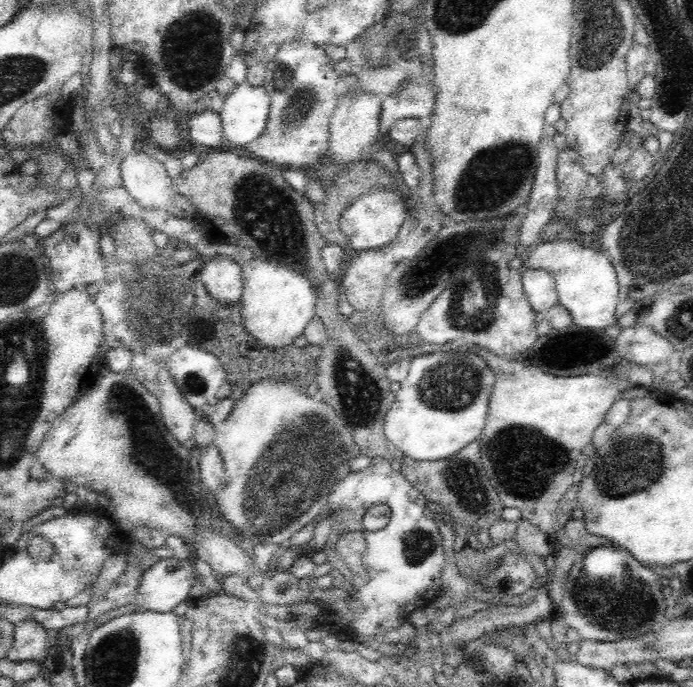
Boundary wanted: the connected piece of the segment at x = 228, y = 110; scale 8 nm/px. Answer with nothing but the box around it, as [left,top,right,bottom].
[218,80,269,146]

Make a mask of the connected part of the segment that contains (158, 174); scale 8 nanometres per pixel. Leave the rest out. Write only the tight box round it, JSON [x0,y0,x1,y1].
[120,148,174,210]

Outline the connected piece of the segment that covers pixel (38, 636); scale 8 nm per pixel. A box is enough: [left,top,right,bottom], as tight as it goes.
[5,618,51,662]

